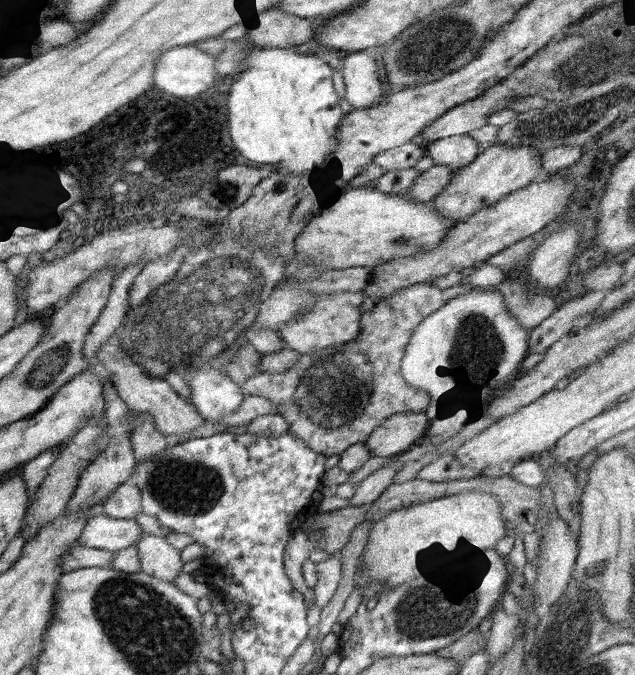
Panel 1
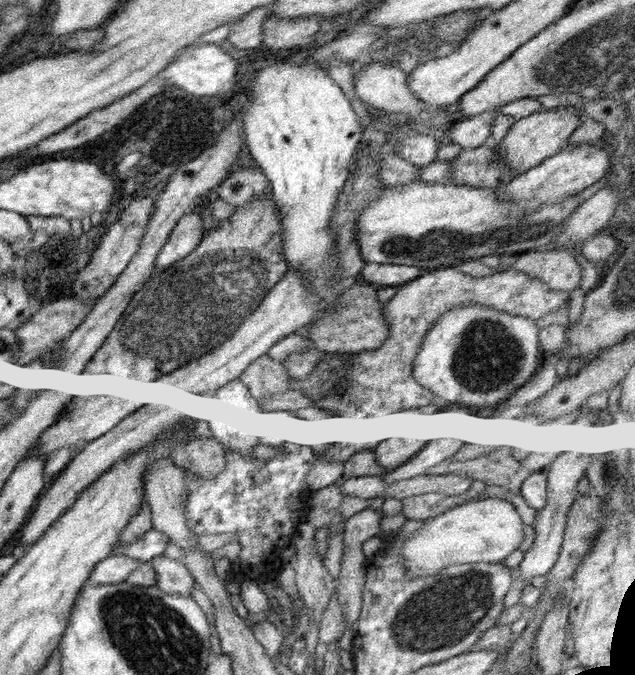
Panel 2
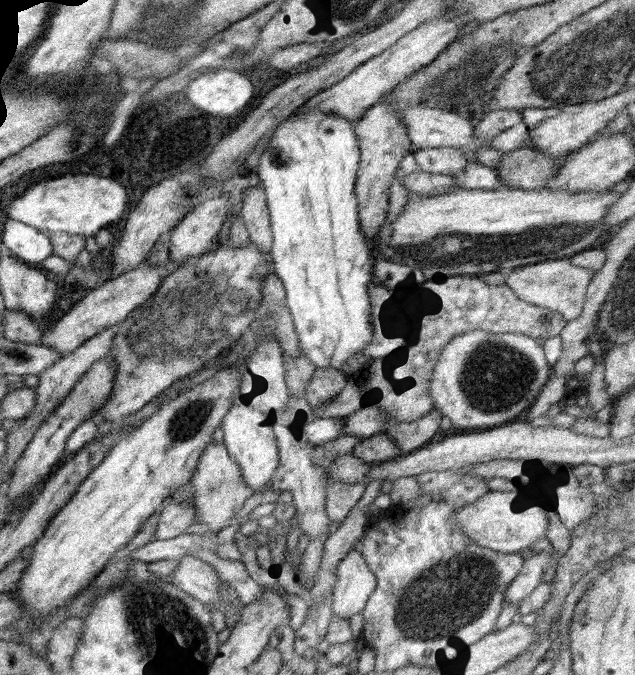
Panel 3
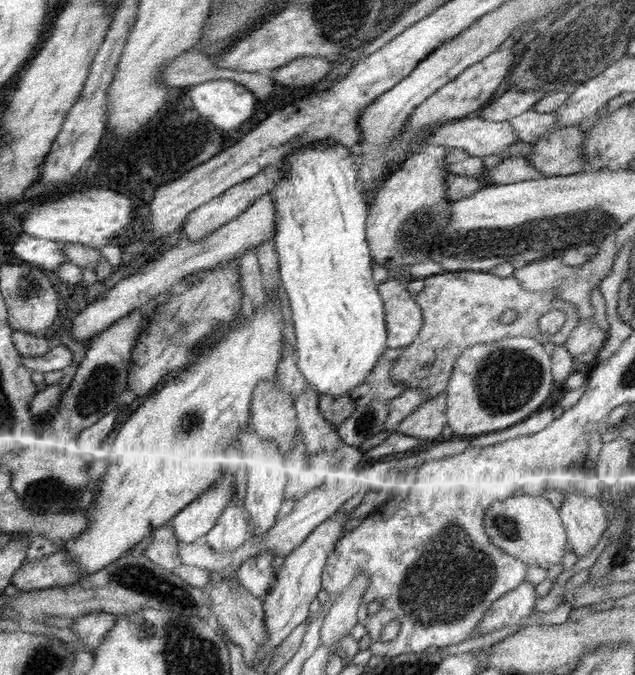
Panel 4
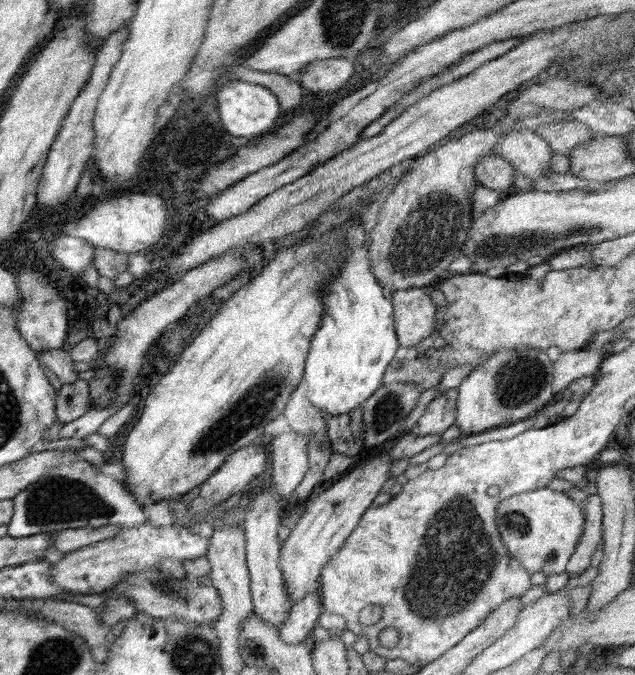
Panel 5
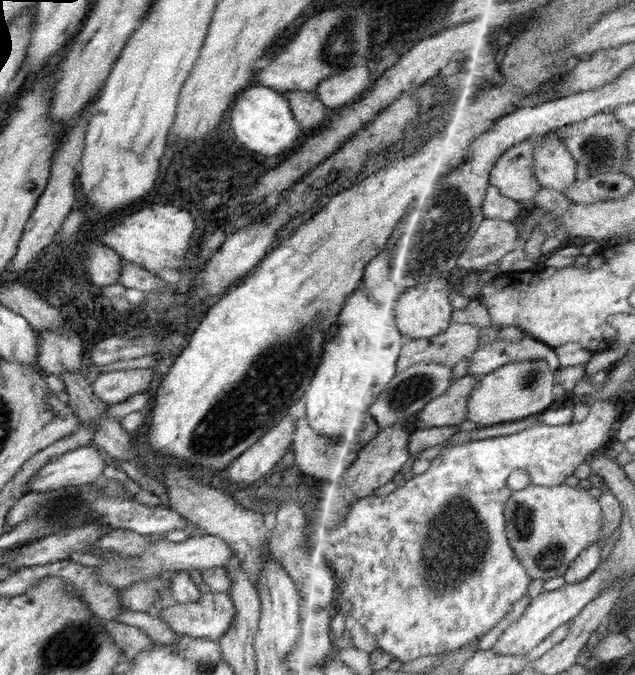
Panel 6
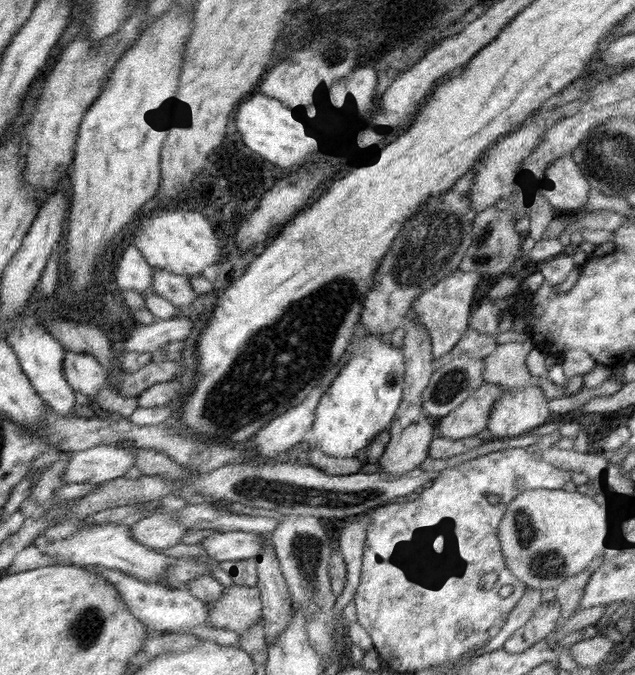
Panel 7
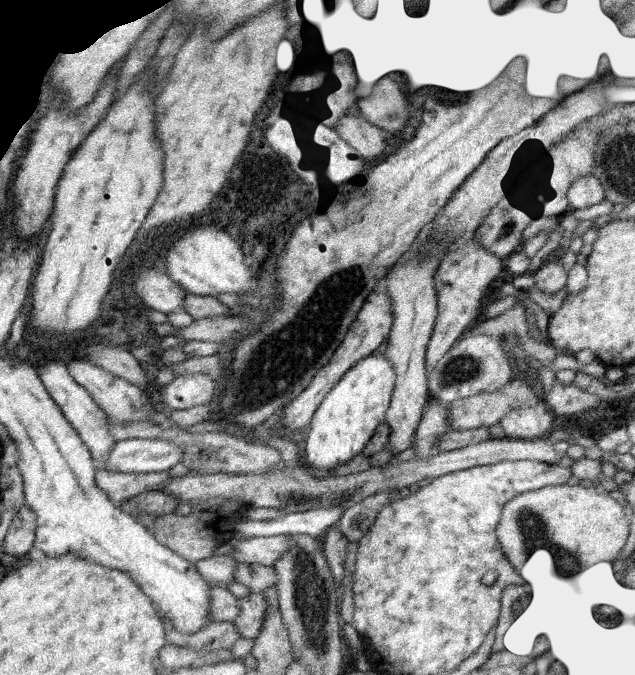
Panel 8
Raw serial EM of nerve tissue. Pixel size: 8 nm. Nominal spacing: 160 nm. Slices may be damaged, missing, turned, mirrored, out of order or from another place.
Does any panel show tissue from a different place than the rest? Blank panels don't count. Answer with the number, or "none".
none

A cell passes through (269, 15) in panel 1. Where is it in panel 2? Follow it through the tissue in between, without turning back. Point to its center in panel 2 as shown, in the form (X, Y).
(280, 33)

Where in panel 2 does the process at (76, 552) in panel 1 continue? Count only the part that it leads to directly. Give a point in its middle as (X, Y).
(114, 569)

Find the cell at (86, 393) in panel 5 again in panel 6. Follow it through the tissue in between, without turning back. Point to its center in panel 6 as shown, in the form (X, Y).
(112, 387)

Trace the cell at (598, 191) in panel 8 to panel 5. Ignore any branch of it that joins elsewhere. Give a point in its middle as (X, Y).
(528, 152)

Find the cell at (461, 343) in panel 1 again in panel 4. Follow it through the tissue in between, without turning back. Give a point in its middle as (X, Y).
(493, 386)

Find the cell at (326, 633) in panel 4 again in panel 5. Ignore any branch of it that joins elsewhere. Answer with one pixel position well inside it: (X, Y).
(330, 656)

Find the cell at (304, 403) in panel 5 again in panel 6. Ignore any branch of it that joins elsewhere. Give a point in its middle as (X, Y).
(317, 457)

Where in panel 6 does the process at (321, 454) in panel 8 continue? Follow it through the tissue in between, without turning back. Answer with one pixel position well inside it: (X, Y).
(360, 361)

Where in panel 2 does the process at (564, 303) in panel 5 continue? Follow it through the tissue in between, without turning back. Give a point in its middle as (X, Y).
(361, 390)

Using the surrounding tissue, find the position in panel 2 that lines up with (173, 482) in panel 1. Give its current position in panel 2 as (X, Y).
(172, 493)

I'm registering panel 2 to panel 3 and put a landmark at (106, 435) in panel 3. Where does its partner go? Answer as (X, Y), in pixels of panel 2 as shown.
(105, 445)

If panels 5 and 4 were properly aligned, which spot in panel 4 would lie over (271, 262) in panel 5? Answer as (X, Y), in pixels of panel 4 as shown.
(267, 265)

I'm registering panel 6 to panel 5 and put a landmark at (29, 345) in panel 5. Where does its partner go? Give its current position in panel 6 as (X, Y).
(28, 348)

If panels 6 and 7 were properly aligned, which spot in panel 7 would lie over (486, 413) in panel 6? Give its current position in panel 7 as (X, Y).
(490, 422)

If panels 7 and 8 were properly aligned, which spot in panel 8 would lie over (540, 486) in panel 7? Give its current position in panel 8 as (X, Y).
(540, 483)

